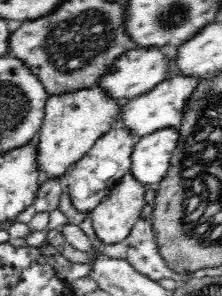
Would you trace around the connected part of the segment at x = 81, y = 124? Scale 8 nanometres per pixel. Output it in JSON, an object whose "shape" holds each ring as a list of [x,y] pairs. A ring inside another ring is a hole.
{"shape":[[[98,84],[90,88],[49,95],[48,101],[46,101],[46,111],[44,111],[44,121],[37,137],[39,141],[38,164],[40,164],[40,170],[46,173],[48,179],[63,176],[73,163],[82,159],[84,154],[90,151],[95,142],[100,140],[100,137],[119,126],[122,104],[122,101],[118,101],[118,98],[114,98],[108,92],[108,88]]]}

